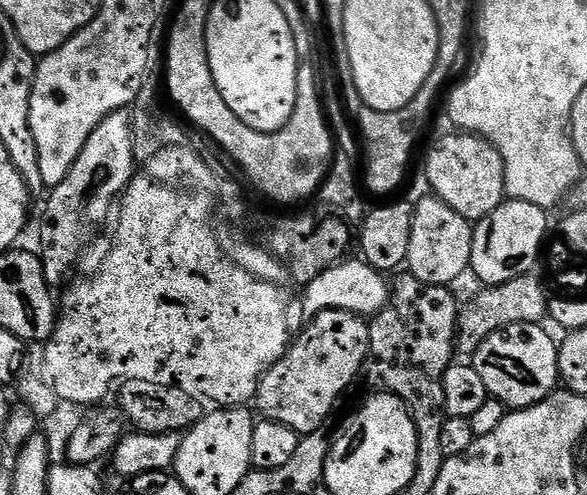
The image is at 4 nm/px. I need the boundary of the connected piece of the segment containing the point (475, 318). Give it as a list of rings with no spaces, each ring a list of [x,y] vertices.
[[[527,274],[512,282],[491,285],[464,309],[459,311],[458,330],[455,335],[455,353],[462,358],[473,357],[475,350],[483,344],[488,334],[507,328],[508,325],[541,323],[548,312],[548,296],[544,294],[539,282]]]

